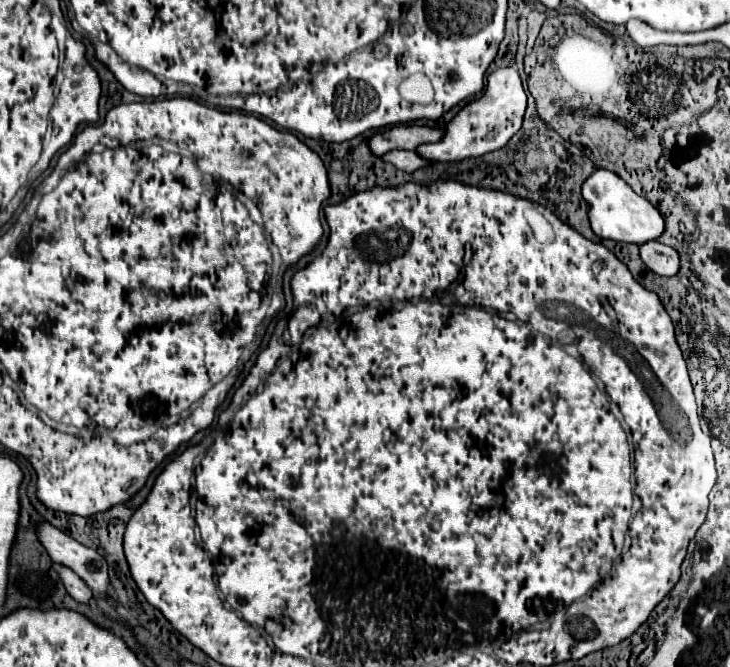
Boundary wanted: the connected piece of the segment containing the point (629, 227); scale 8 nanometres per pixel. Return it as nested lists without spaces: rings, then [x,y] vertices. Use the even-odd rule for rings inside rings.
[[[597,168],[581,186],[583,198],[589,204],[589,220],[591,228],[599,238],[609,238],[617,242],[635,242],[643,244],[649,240],[655,240],[661,236],[665,222],[659,214],[659,210],[645,200],[643,196],[635,194],[625,180],[621,180],[615,172]]]

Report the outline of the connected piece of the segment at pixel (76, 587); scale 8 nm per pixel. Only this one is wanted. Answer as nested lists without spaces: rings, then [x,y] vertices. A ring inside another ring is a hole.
[[[55,564],[55,570],[63,576],[63,584],[65,584],[67,592],[71,594],[73,600],[77,600],[77,602],[81,602],[81,604],[89,604],[89,602],[93,600],[91,588],[87,588],[87,584],[85,584],[75,572],[71,572],[69,568],[59,566],[59,564]]]

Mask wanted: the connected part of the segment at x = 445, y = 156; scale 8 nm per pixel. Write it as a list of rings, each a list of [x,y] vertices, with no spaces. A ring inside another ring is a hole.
[[[499,68],[489,74],[485,92],[463,106],[459,114],[445,126],[443,138],[433,144],[421,144],[415,152],[425,160],[435,162],[459,162],[473,156],[483,156],[505,148],[505,144],[521,130],[523,114],[527,108],[527,96],[521,86],[517,68]]]

